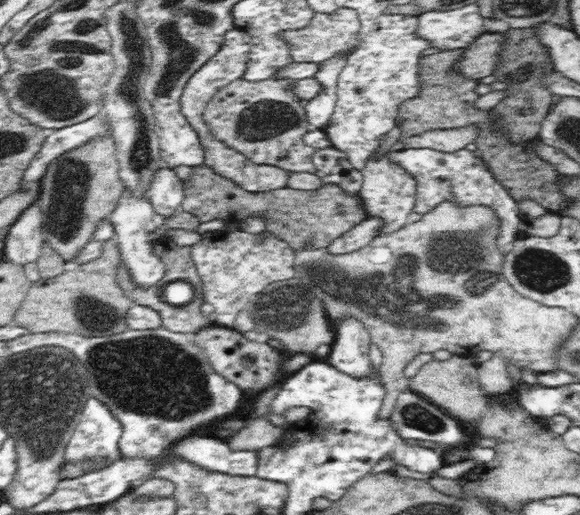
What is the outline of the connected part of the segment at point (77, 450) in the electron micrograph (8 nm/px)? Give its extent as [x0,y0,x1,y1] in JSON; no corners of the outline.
[65,398,123,470]

